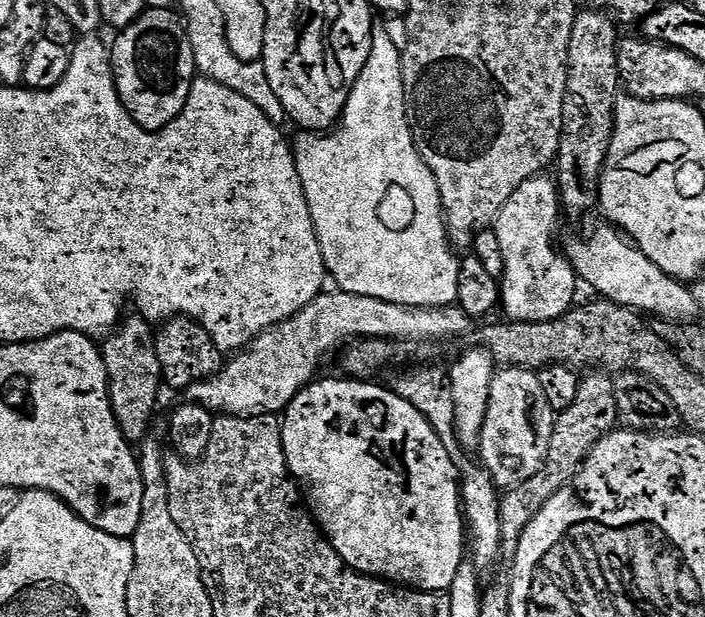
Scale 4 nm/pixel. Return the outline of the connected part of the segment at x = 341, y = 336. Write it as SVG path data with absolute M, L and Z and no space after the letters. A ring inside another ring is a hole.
M339 290L321 291L319 296L313 298L312 301L302 311L297 312L291 320L284 320L281 324L276 325L275 328L269 328L268 331L264 332L261 336L255 337L254 343L256 344L245 347L243 350L237 351L236 356L225 363L224 368L215 377L212 392L216 395L218 403L224 407L233 416L254 416L257 414L280 414L287 409L288 405L291 404L292 399L301 392L301 389L307 388L309 384L313 383L317 379L320 367L324 364L324 359L331 354L335 348L343 349L349 342L355 342L357 340L391 340L393 342L405 342L404 340L452 340L455 336L464 336L468 331L471 330L472 324L474 324L473 317L467 316L459 306L449 306L447 308L407 308L406 306L398 306L397 304L391 304L390 302L382 302L378 298L366 298L365 296L355 296L349 292L341 292Z

